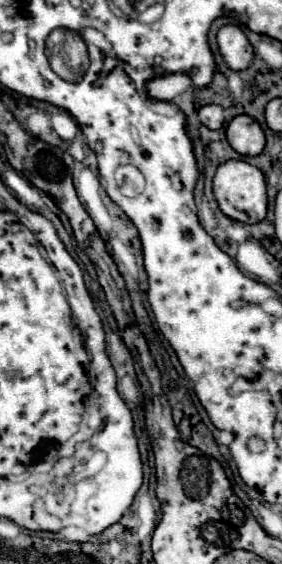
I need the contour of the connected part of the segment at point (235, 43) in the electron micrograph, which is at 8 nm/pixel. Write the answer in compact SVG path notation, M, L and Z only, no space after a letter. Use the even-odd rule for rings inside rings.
M223 26L217 32L217 44L231 70L245 70L253 62L253 46L239 26Z

